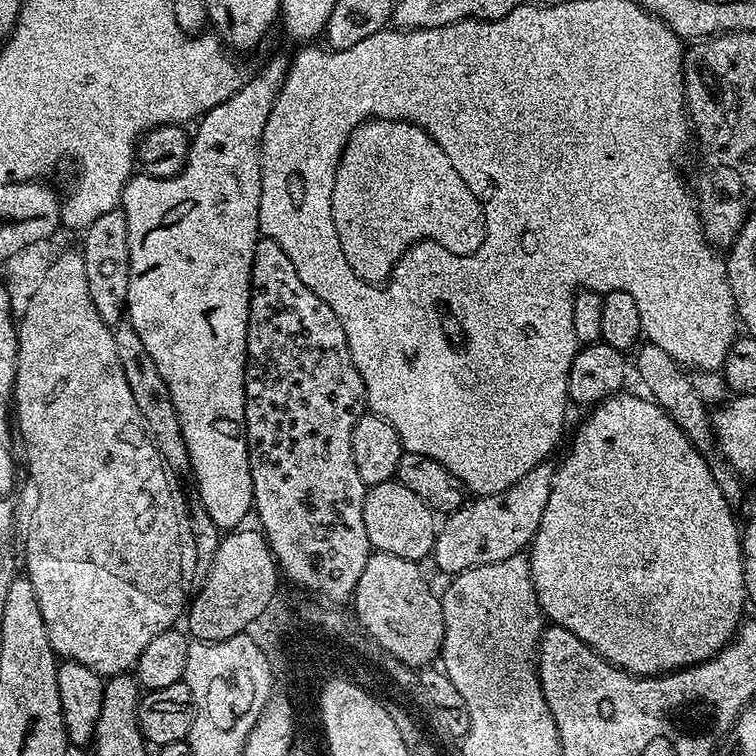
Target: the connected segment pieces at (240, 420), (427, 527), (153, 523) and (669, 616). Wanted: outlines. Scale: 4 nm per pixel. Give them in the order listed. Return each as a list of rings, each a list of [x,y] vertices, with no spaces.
[[[276,56],[249,84],[235,89],[230,99],[199,117],[188,145],[188,160],[184,169],[176,176],[154,178],[143,174],[133,175],[124,186],[122,211],[128,223],[128,241],[130,242],[130,286],[128,287],[128,303],[126,305],[127,323],[138,330],[138,338],[146,345],[150,358],[154,358],[154,366],[158,366],[158,374],[162,374],[162,382],[170,390],[170,398],[174,402],[174,410],[180,419],[182,438],[188,455],[190,476],[196,479],[196,492],[200,504],[210,514],[210,518],[221,530],[236,530],[245,523],[244,520],[253,511],[252,495],[254,486],[250,478],[250,462],[248,461],[248,435],[244,432],[244,365],[248,363],[248,303],[252,297],[252,259],[256,249],[256,241],[261,239],[258,222],[258,206],[260,205],[260,139],[266,126],[266,118],[270,118],[270,110],[288,77],[289,57]]]
[[[395,478],[373,484],[365,491],[362,506],[362,522],[366,524],[366,538],[375,551],[394,554],[398,558],[406,558],[417,562],[431,557],[432,548],[436,545],[438,531],[434,513],[428,502],[418,498],[406,486],[402,486]]]
[[[79,251],[64,252],[60,257],[53,259],[49,263],[46,270],[46,278],[43,279],[42,286],[35,291],[34,296],[30,298],[30,304],[26,309],[26,314],[18,320],[18,343],[16,345],[16,391],[14,393],[14,424],[18,429],[18,436],[24,439],[24,456],[28,459],[28,480],[30,485],[27,495],[27,509],[25,511],[25,523],[22,528],[23,541],[26,544],[25,566],[23,571],[26,573],[28,580],[34,586],[34,594],[38,598],[38,610],[42,610],[42,622],[46,622],[46,634],[50,638],[50,646],[56,652],[57,657],[64,660],[73,660],[74,662],[82,662],[82,666],[86,666],[90,670],[94,670],[102,678],[111,678],[113,676],[123,676],[129,670],[135,669],[136,664],[140,660],[142,650],[146,650],[146,646],[150,646],[150,641],[153,638],[158,638],[158,634],[162,634],[168,628],[176,628],[178,622],[176,619],[181,619],[182,613],[186,608],[186,596],[184,600],[184,584],[186,585],[186,576],[180,572],[180,532],[182,536],[182,524],[176,521],[176,504],[172,501],[172,488],[168,485],[170,479],[169,473],[166,471],[166,465],[160,458],[160,452],[156,449],[156,445],[152,442],[152,437],[148,435],[144,420],[138,414],[138,406],[134,406],[134,394],[130,394],[130,386],[126,386],[126,374],[122,374],[122,362],[118,362],[118,349],[114,346],[114,338],[112,337],[113,329],[106,322],[102,322],[102,318],[98,318],[98,310],[94,310],[94,302],[90,298],[90,286],[86,282],[86,262],[83,255]]]
[[[617,394],[603,400],[581,422],[580,429],[576,432],[576,441],[569,446],[564,461],[560,468],[558,464],[558,471],[552,477],[550,502],[546,502],[546,510],[542,510],[542,522],[538,522],[538,530],[527,558],[540,610],[552,624],[570,630],[574,638],[582,638],[582,642],[593,648],[603,660],[624,672],[631,672],[634,676],[659,676],[711,660],[736,635],[736,629],[745,619],[744,604],[746,605],[742,532],[738,527],[738,520],[736,524],[732,517],[733,507],[723,498],[718,483],[714,482],[714,475],[704,461],[704,454],[691,444],[686,434],[655,400],[644,396],[643,400],[640,396],[624,395]]]

